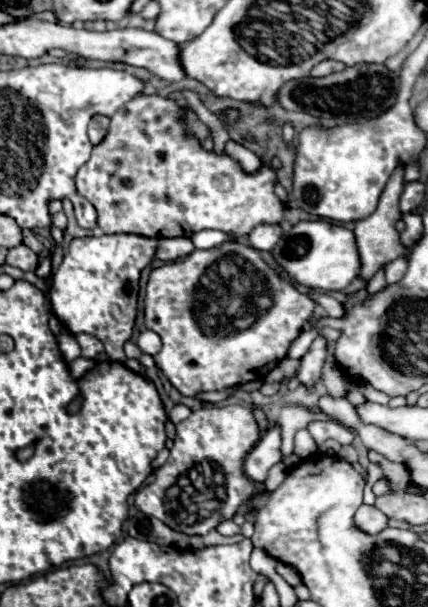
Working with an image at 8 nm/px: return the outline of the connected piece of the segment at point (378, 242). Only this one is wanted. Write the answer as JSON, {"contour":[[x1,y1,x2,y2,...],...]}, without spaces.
{"contour":[[398,166,394,170,394,174,390,176,382,196,380,196,380,202,378,202,378,208,374,214,370,214,368,218,364,220,358,220,356,222,356,228,354,228,354,236,356,236,356,246,358,246,358,254,360,254,360,274,358,278,362,280,370,280,380,268,384,268,386,264,390,264,394,258,400,258,400,256,408,256,410,250,402,244,400,240,400,234,396,230,396,222,400,220,400,210,398,210,398,198,404,190,404,168]]}

